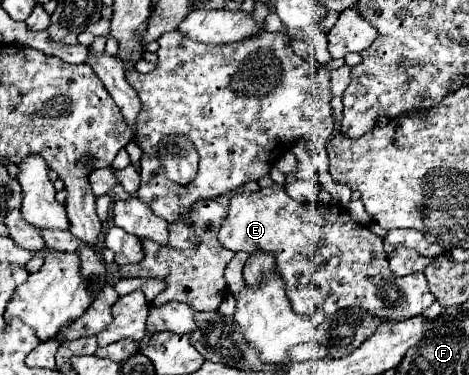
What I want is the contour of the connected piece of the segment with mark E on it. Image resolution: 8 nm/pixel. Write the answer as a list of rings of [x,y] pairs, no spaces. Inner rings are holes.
[[[276,183],[254,193],[236,193],[230,199],[230,211],[218,231],[218,241],[230,251],[244,251],[250,255],[258,251],[272,253],[276,257],[276,271],[286,285],[286,295],[292,303],[292,311],[300,315],[328,317],[340,309],[358,305],[382,321],[404,321],[424,313],[424,309],[434,303],[434,295],[428,289],[424,273],[412,273],[404,277],[396,277],[392,273],[384,253],[382,237],[352,221],[342,207],[324,203],[300,203],[288,197],[284,187]]]

